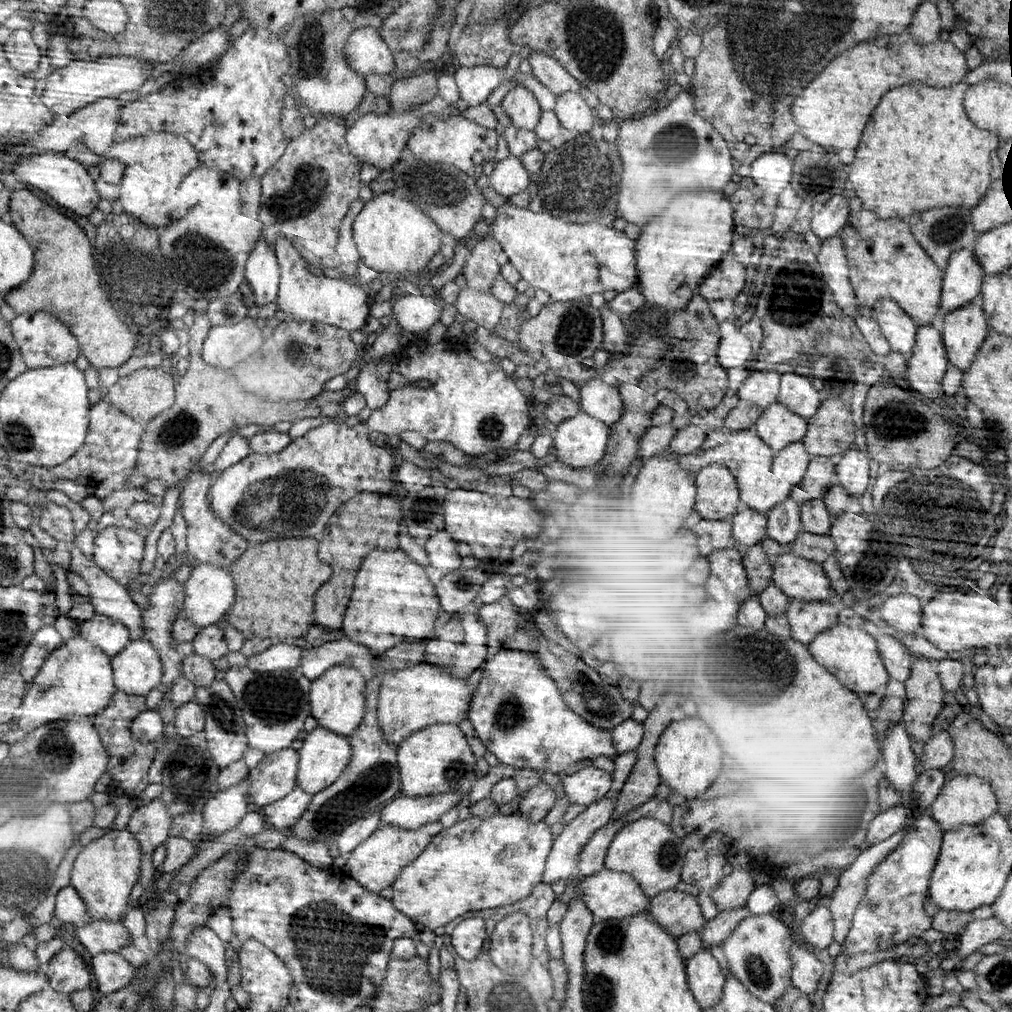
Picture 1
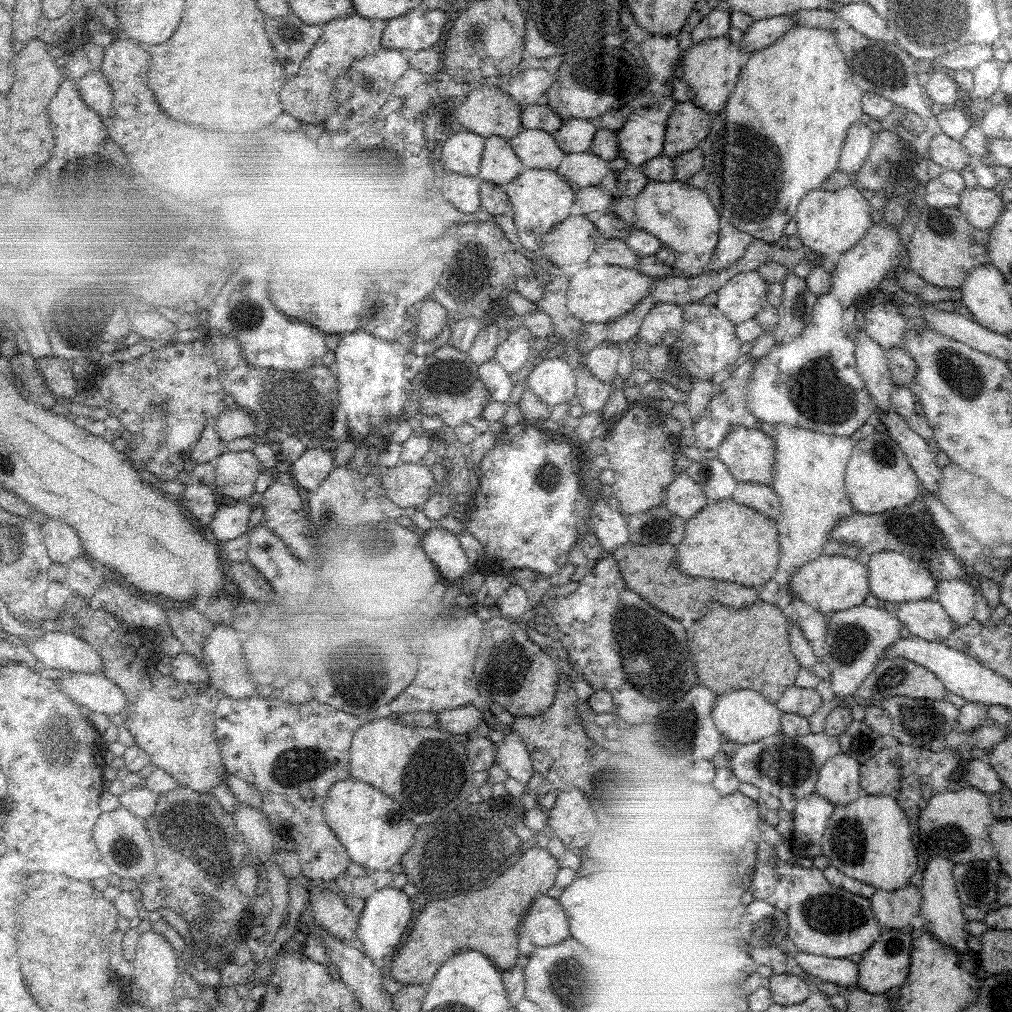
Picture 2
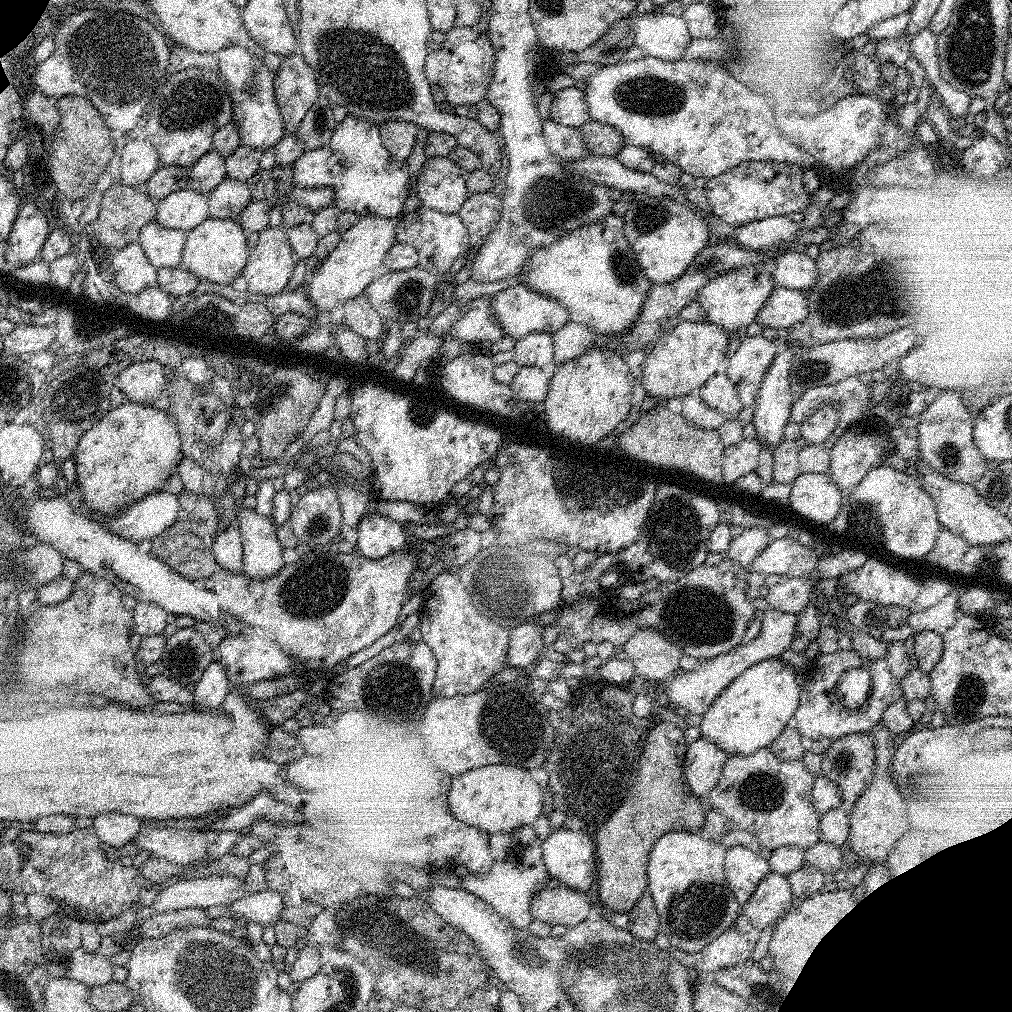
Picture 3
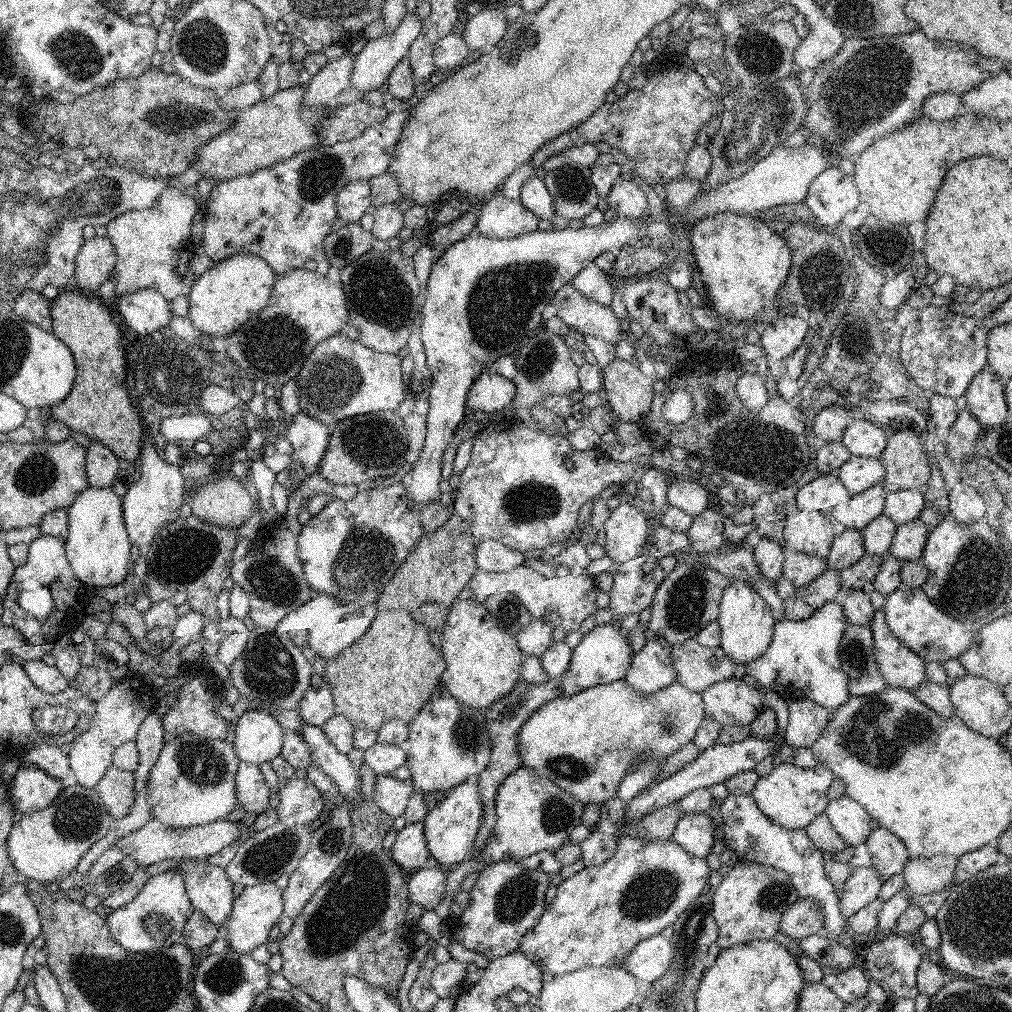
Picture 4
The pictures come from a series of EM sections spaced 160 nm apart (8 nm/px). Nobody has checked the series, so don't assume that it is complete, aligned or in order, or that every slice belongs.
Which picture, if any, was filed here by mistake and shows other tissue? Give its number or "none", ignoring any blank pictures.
none

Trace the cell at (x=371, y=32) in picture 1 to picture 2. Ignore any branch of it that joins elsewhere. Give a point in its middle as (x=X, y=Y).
(x=229, y=672)

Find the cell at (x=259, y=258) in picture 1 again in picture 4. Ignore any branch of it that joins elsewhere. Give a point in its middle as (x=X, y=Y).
(x=310, y=440)

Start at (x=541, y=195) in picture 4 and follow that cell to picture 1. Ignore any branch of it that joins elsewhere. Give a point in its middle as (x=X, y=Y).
(x=475, y=84)

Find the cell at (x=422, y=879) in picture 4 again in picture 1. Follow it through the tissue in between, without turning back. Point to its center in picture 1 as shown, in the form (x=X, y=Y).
(x=289, y=812)

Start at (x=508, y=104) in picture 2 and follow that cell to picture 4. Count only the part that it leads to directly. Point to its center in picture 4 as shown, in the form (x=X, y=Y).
(x=908, y=469)

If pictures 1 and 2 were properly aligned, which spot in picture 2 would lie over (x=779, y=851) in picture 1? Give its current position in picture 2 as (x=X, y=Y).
(x=916, y=117)

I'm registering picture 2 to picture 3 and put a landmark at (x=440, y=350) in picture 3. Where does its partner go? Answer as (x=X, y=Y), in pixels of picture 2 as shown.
(x=644, y=416)

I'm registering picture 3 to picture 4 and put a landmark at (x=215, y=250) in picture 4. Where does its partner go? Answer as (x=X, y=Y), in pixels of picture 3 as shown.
(x=476, y=831)

